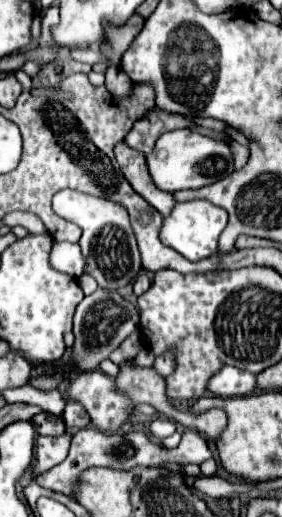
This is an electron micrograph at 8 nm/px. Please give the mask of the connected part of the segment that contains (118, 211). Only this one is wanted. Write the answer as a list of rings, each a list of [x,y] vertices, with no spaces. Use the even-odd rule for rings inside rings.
[[[63,190],[55,194],[53,208],[59,216],[75,222],[83,230],[79,246],[85,258],[85,272],[93,276],[101,288],[117,290],[117,288],[127,286],[139,276],[141,258],[139,258],[135,234],[131,230],[129,214],[125,206],[113,200],[107,200],[107,198],[89,196],[89,194],[81,194],[75,190]]]

